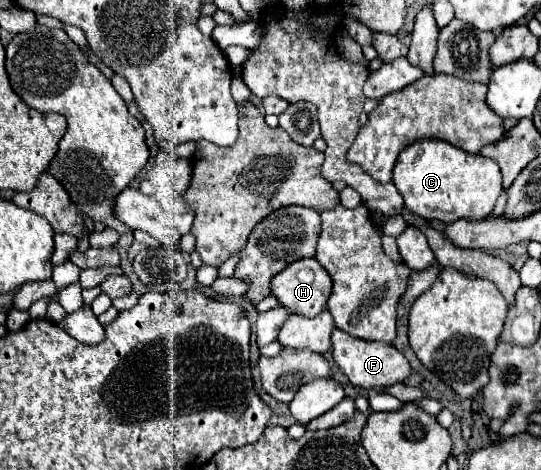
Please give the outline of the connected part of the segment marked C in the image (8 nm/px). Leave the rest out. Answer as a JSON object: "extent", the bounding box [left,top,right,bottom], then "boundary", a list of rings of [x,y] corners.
{"extent":[392,138,502,224],"boundary":[[[432,138],[418,140],[400,154],[392,182],[412,214],[436,218],[446,224],[458,218],[482,220],[494,210],[494,204],[502,194],[502,174],[492,158],[466,154],[448,142]]]}

